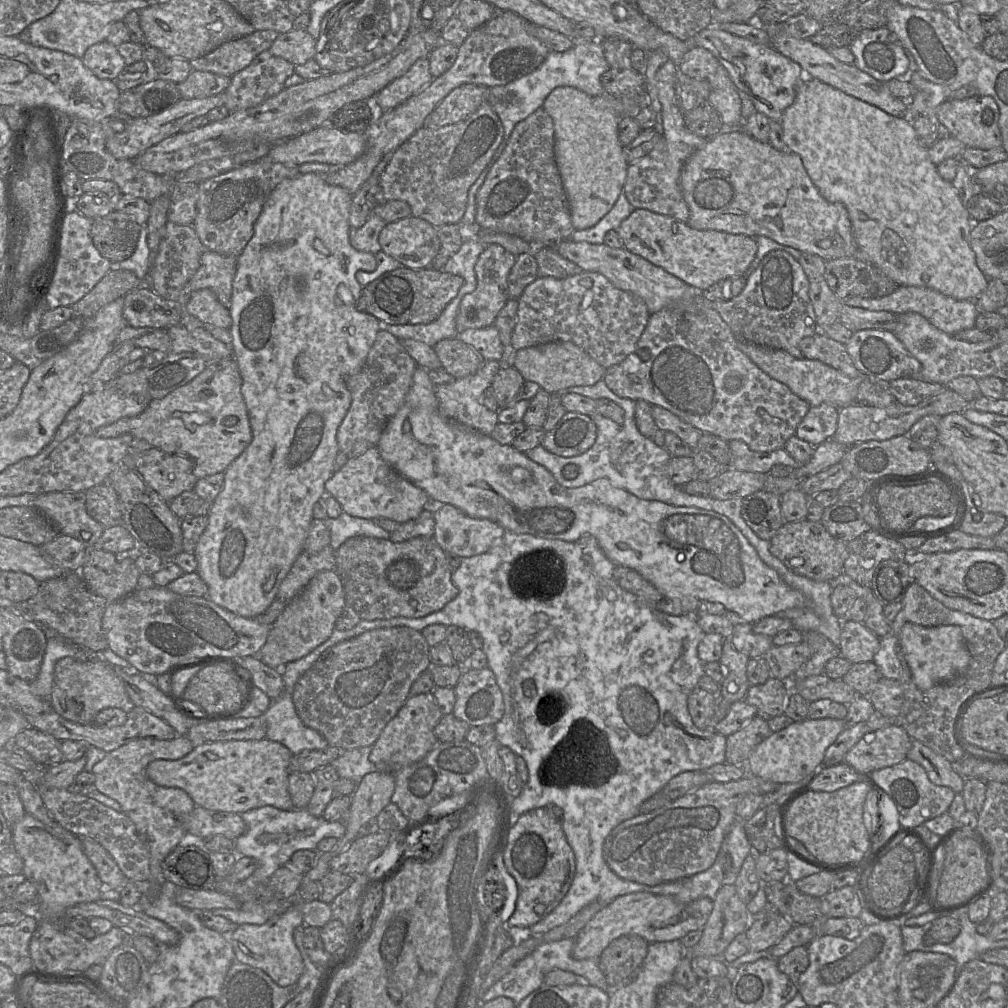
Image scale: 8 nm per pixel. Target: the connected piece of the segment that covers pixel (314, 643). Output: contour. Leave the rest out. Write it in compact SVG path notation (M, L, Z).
M325 570L317 573L294 599L287 602L284 611L271 625L267 641L256 657L273 669L301 659L331 636L345 606L344 588L337 572Z

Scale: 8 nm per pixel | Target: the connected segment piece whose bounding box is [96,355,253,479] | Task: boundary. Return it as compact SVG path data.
M235 355L230 356L208 365L191 382L164 398L150 401L138 416L121 418L100 427L96 436L115 438L129 434L166 453L187 456L194 462L193 474L198 479L224 473L253 438L241 386L242 377Z

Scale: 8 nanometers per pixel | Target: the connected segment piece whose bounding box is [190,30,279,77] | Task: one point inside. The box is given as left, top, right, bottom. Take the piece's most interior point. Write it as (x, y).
(230, 57)

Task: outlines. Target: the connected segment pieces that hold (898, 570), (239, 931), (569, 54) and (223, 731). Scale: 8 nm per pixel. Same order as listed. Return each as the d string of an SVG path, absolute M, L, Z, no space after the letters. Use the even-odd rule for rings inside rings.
M884 560L875 569L870 588L883 605L901 602L908 587L916 582L905 560Z
M296 904L271 917L263 925L243 924L229 935L235 961L264 971L278 986L286 987L298 981L304 971L302 953L294 941L294 930L303 924L303 915Z
M592 39L576 41L575 44L566 51L550 51L544 61L532 72L505 85L489 88L487 101L491 104L503 125L504 137L488 166L484 168L478 179L470 187L468 191L467 207L461 221L458 223L459 227L473 227L473 224L476 223L476 195L484 183L490 169L504 151L516 124L527 118L538 108L542 107L546 97L556 87L571 86L592 97L606 93L601 84L601 76L608 70L608 68L609 65L604 57L600 40Z
M263 715L255 718L237 718L217 720L209 722L198 722L192 726L186 737L190 739L194 747L204 743L231 741L231 740L261 740L266 738L267 722Z

